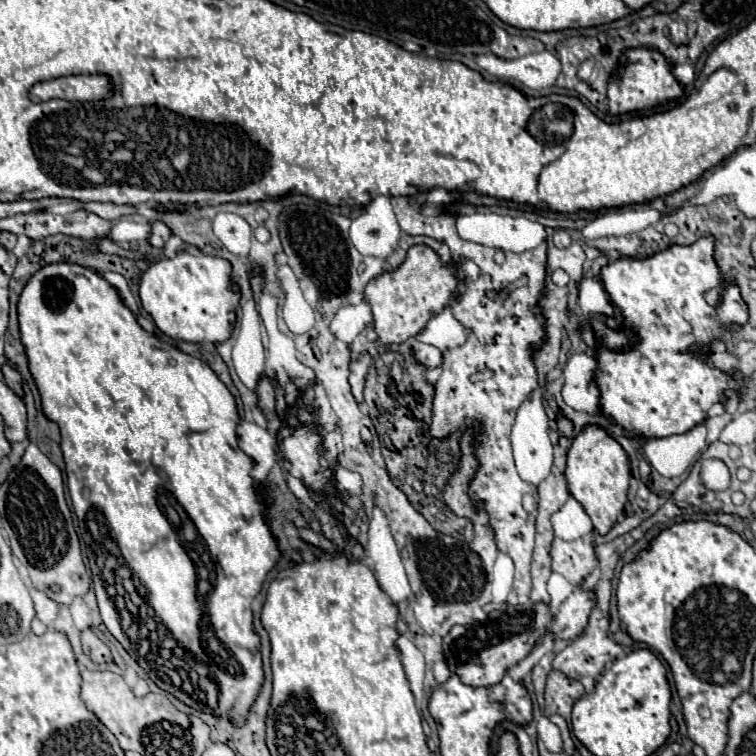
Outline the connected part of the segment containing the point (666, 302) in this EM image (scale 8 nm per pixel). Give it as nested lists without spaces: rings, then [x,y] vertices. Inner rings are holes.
[[[705,236],[705,238],[699,238],[695,244],[691,246],[671,246],[667,248],[665,252],[657,252],[655,256],[651,256],[649,260],[633,260],[633,258],[619,258],[617,262],[613,264],[607,264],[603,270],[601,270],[601,278],[603,278],[603,284],[605,284],[605,290],[611,298],[611,302],[621,310],[621,316],[623,316],[623,326],[629,330],[631,334],[631,342],[633,342],[633,348],[631,350],[607,350],[599,344],[597,340],[597,352],[595,352],[595,358],[597,358],[597,386],[601,390],[601,412],[607,414],[609,418],[613,418],[619,426],[623,426],[627,432],[631,434],[641,434],[645,438],[665,438],[665,436],[671,436],[671,434],[683,434],[687,430],[691,430],[693,426],[697,426],[699,422],[705,420],[711,404],[719,402],[721,396],[723,396],[723,390],[727,388],[727,380],[729,376],[725,376],[721,370],[717,368],[709,368],[701,358],[699,358],[699,352],[691,352],[689,346],[693,344],[707,344],[711,340],[717,340],[719,334],[725,334],[727,332],[727,326],[729,324],[745,324],[749,314],[747,314],[747,306],[739,294],[739,288],[737,284],[727,284],[725,286],[725,296],[723,296],[723,302],[719,306],[709,306],[703,298],[703,292],[707,290],[715,290],[719,284],[721,284],[721,274],[719,274],[719,268],[713,260],[713,238],[711,236]]]

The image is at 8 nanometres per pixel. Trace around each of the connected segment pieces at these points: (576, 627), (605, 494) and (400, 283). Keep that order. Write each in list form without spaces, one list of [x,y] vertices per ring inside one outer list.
[[[577,586],[575,592],[561,604],[559,616],[553,626],[557,638],[575,638],[589,622],[589,614],[595,608],[595,592]]]
[[[587,424],[571,442],[571,448],[567,452],[565,478],[569,492],[577,498],[577,502],[581,502],[581,506],[593,520],[595,530],[607,534],[627,504],[631,468],[621,444],[617,444],[603,426]]]
[[[411,246],[407,252],[407,260],[393,272],[385,272],[365,288],[365,300],[373,310],[373,326],[381,342],[385,344],[401,344],[409,338],[415,338],[423,326],[455,298],[455,290],[459,278],[455,276],[459,264],[445,266],[435,250],[429,246]]]

